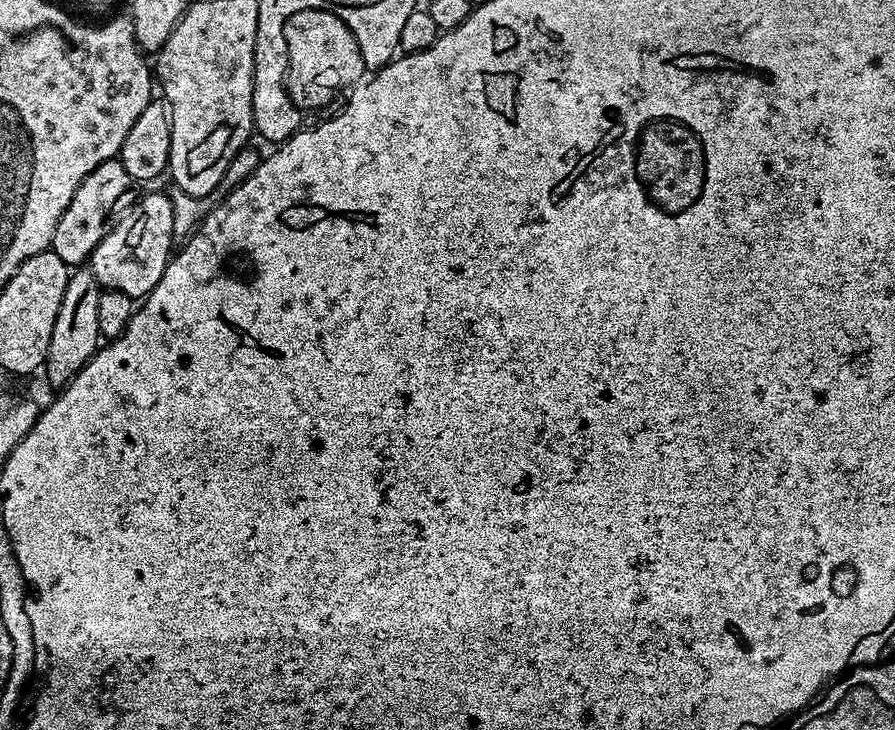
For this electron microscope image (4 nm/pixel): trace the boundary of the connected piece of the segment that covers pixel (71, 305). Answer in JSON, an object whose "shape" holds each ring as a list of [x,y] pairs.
{"shape":[[[80,266],[69,275],[66,294],[62,298],[62,306],[58,306],[58,318],[54,318],[54,334],[50,334],[50,346],[46,350],[43,375],[48,375],[48,380],[55,386],[63,386],[71,382],[82,370],[82,366],[90,360],[96,349],[101,347],[102,337],[98,326],[98,300],[101,287],[96,283],[96,276],[91,267]]]}

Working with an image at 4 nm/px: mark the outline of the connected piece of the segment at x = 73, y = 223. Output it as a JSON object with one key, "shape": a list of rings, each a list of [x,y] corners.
{"shape":[[[119,158],[102,162],[74,190],[74,198],[70,198],[70,206],[58,218],[58,226],[54,226],[54,238],[50,245],[50,251],[58,254],[62,262],[70,266],[80,266],[91,257],[92,251],[106,238],[109,228],[121,214],[128,211],[138,199],[135,192],[134,181],[130,174],[126,174],[126,166],[122,166]]]}

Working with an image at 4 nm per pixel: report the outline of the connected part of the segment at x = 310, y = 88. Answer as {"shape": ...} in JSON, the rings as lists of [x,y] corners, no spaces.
{"shape":[[[320,8],[292,14],[283,26],[287,42],[285,88],[291,101],[301,111],[328,105],[342,89],[357,85],[366,74],[362,54],[353,32],[337,15]]]}

